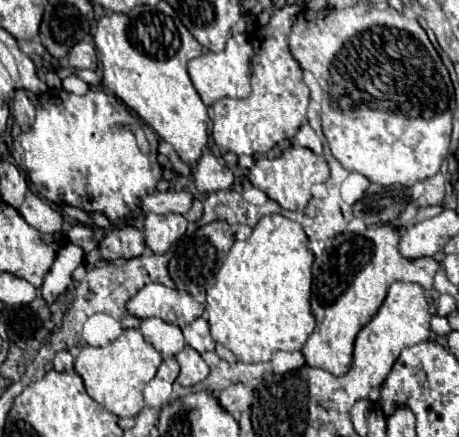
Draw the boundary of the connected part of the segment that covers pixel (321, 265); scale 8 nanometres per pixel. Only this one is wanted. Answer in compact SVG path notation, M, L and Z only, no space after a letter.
M382 224L378 228L366 228L362 234L338 234L330 248L314 260L312 314L316 318L316 328L302 348L302 354L310 366L318 366L336 376L342 376L350 368L356 334L376 314L386 298L390 284L412 280L426 288L432 286L432 278L441 264L430 256L422 256L412 262L410 274L410 258L400 254L398 242L400 228Z

